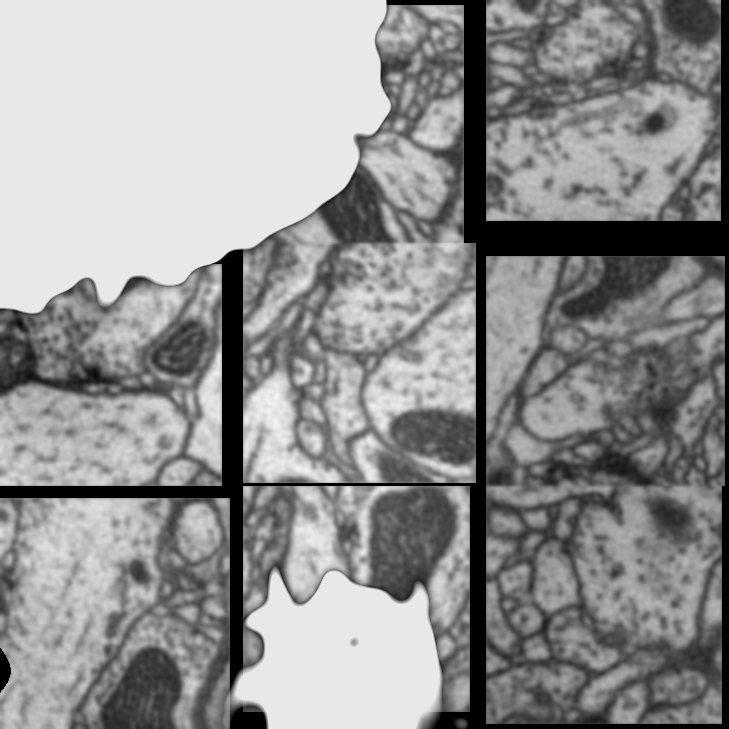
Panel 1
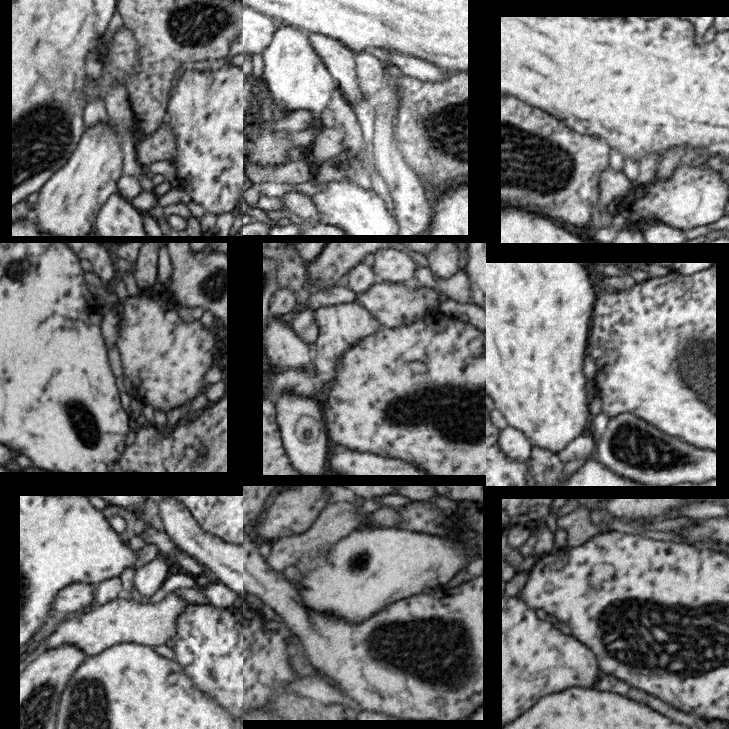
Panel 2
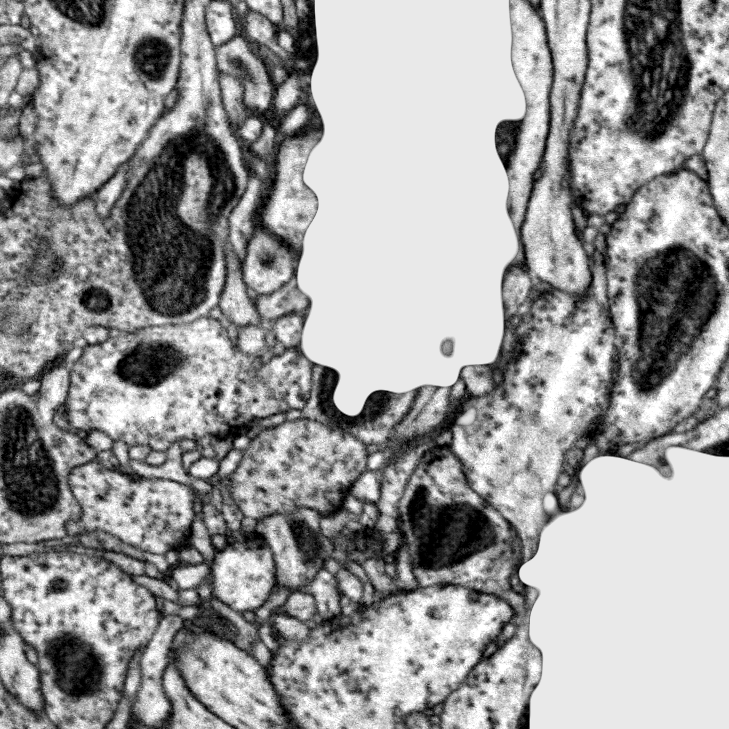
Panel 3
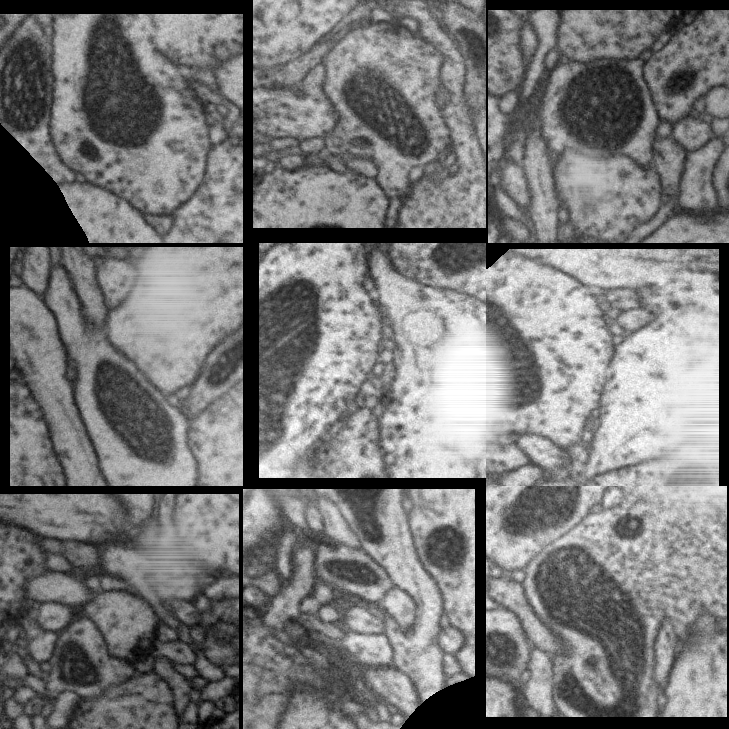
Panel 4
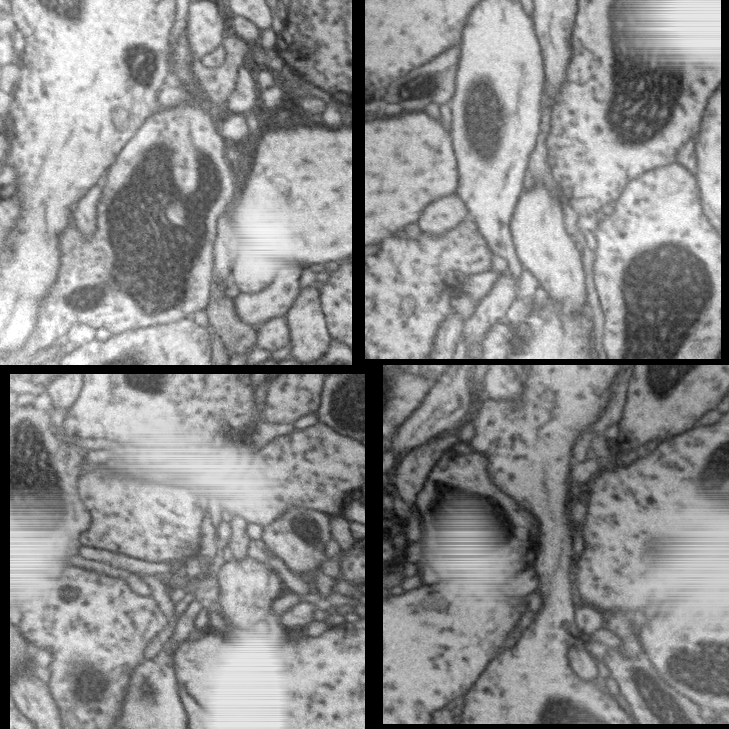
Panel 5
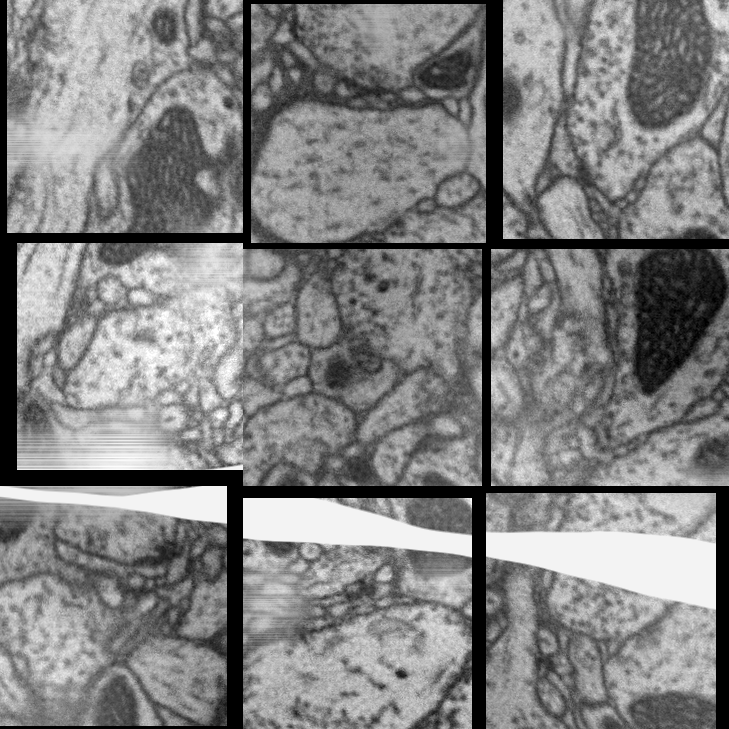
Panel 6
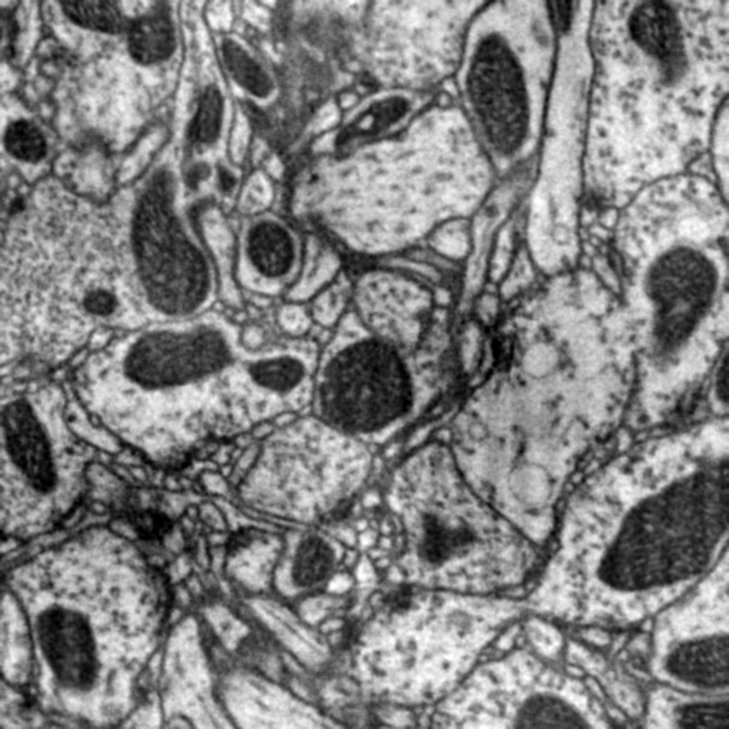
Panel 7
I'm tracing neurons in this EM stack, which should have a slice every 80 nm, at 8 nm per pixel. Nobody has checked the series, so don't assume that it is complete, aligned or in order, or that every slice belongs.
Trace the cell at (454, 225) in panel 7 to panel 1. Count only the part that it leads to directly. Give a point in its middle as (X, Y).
(181, 472)

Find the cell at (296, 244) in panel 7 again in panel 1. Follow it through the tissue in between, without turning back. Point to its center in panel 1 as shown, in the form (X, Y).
(501, 521)

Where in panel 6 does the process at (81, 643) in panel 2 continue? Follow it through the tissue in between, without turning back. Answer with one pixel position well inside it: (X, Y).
(588, 686)

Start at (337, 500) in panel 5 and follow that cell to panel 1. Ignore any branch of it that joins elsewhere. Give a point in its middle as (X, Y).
(516, 692)

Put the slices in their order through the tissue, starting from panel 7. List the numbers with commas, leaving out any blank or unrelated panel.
7, 4, 3, 5, 6, 1, 2

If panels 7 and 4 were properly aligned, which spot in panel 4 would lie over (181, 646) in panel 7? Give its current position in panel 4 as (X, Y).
(148, 523)

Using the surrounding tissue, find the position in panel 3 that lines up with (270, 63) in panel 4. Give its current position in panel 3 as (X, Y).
(108, 552)

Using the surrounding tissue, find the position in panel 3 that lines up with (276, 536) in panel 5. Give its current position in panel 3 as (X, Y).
(266, 527)

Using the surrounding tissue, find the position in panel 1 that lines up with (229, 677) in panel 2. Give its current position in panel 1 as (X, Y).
(401, 295)

